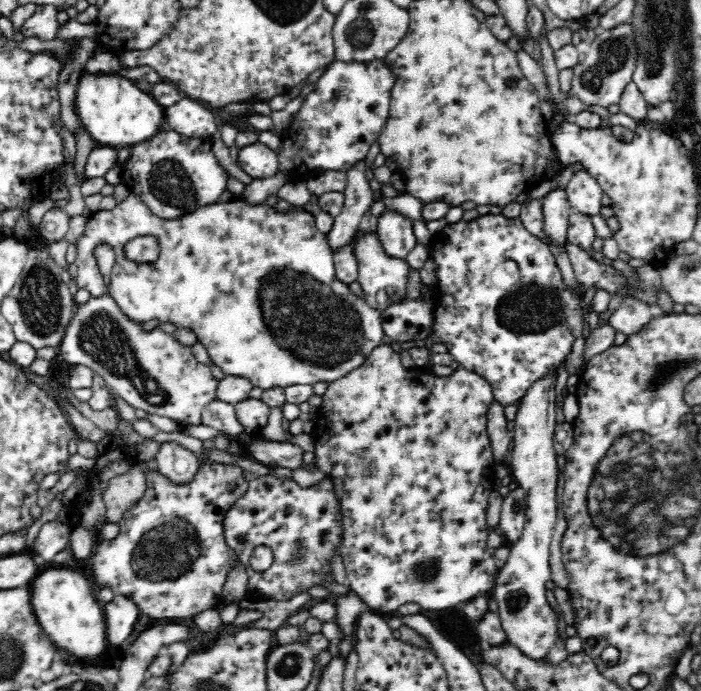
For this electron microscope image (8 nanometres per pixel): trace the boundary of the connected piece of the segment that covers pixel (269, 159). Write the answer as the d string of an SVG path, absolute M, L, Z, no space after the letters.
M257 143L244 146L239 152L238 166L253 179L274 176L279 164L277 152L270 150L266 144Z

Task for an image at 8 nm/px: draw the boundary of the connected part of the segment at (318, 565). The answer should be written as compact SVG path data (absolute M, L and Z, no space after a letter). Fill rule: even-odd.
M264 475L249 483L250 490L248 490L248 494L230 510L226 520L226 540L232 546L232 549L236 550L240 562L246 568L249 580L247 583L248 593L253 597L271 594L274 599L286 600L296 594L294 590L296 590L298 584L321 584L322 571L330 574L329 560L334 551L333 548L339 546L342 532L342 517L338 517L340 502L335 498L330 476L325 478L320 485L306 489L302 489L292 479L279 479L274 475ZM298 539L305 542L306 560L304 560L304 564L293 564L293 560L291 560L291 555L295 550L294 544ZM258 546L267 546L274 553L272 566L264 572L256 572L250 565L250 557Z

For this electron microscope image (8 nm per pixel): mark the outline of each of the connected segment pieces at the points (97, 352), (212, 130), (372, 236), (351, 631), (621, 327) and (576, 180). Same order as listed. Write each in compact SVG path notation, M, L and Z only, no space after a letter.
M91 297L86 303L77 305L74 318L69 324L58 351L70 364L86 364L100 375L113 396L120 396L130 406L142 408L147 413L170 418L181 426L198 426L203 423L202 410L210 400L216 399L217 380L210 373L210 367L196 361L190 347L182 346L170 333L160 332L158 328L144 334L140 325L130 323L110 297Z
M184 95L176 104L164 109L171 130L190 137L213 137L217 133L214 114L196 99Z
M358 228L350 240L350 249L352 249L352 255L358 265L357 281L363 288L364 301L367 306L375 311L381 311L390 304L406 298L407 262L388 257L374 230L359 230Z
M349 585L348 587L350 590L346 594L333 594L328 599L334 604L334 610L336 610L334 622L342 634L342 638L336 640L336 650L338 650L336 658L344 664L348 660L350 652L355 650L356 630L360 624L360 617L364 612L369 611L360 595Z
M626 300L622 302L620 308L612 312L608 318L608 325L617 333L628 336L640 330L650 318L652 318L650 306L638 300Z
M583 170L578 171L565 186L567 199L574 211L586 216L596 216L602 208L600 187L590 175Z

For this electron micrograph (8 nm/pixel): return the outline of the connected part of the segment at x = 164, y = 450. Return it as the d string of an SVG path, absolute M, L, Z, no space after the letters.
M162 442L155 455L158 468L175 482L186 482L196 472L201 457L178 442Z

